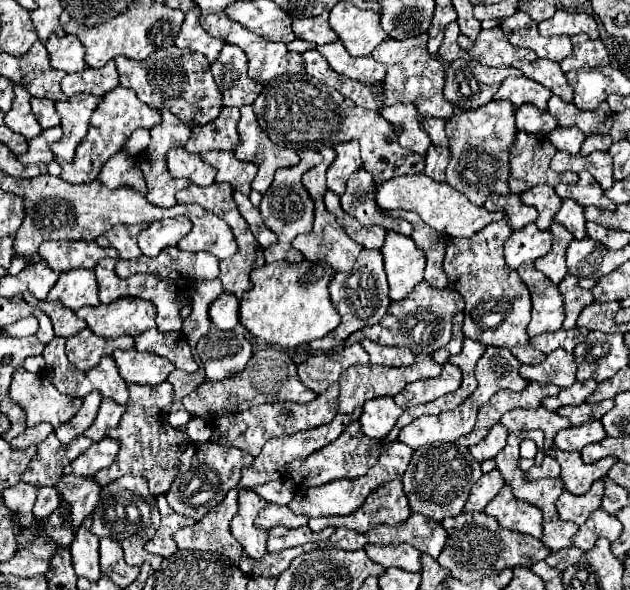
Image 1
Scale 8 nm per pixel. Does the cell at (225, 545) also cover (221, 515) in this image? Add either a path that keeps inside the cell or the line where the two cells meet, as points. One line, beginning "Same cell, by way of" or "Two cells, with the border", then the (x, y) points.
Same cell, by way of (222, 530)

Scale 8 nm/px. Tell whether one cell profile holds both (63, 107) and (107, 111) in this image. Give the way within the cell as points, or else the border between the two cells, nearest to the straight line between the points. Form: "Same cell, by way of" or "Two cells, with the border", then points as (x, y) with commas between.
Two cells, with the border (60, 162), (72, 161), (72, 158), (75, 156), (75, 149), (87, 136), (91, 115), (101, 104), (102, 98)

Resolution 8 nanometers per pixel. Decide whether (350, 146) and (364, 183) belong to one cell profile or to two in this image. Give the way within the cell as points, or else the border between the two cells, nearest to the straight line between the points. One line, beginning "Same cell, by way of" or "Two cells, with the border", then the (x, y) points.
Two cells, with the border (339, 196), (341, 196), (344, 193), (344, 190), (346, 189), (346, 182), (349, 180), (349, 177), (362, 166)

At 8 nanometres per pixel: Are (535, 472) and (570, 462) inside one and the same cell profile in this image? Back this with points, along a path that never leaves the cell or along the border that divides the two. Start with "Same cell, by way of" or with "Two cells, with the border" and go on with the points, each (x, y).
Two cells, with the border (546, 454), (551, 455), (551, 457), (554, 457), (559, 462), (559, 478)

